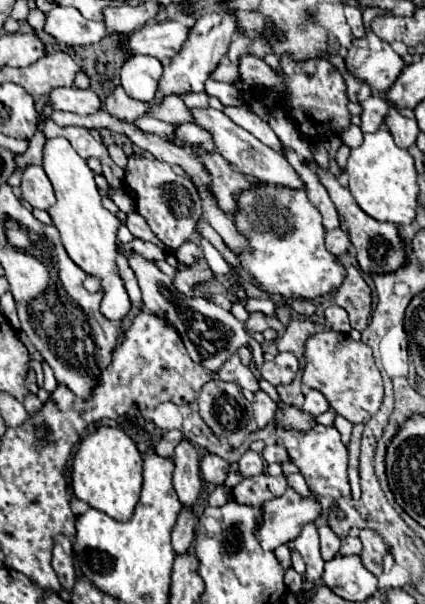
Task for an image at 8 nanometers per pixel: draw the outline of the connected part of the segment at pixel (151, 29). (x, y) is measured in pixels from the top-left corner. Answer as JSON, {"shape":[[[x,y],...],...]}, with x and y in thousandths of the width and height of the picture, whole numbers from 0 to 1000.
{"shape":[[[414,33],[339,40],[311,63],[296,66],[296,83],[311,89],[353,89],[376,103],[405,99],[447,60],[447,46]]]}

